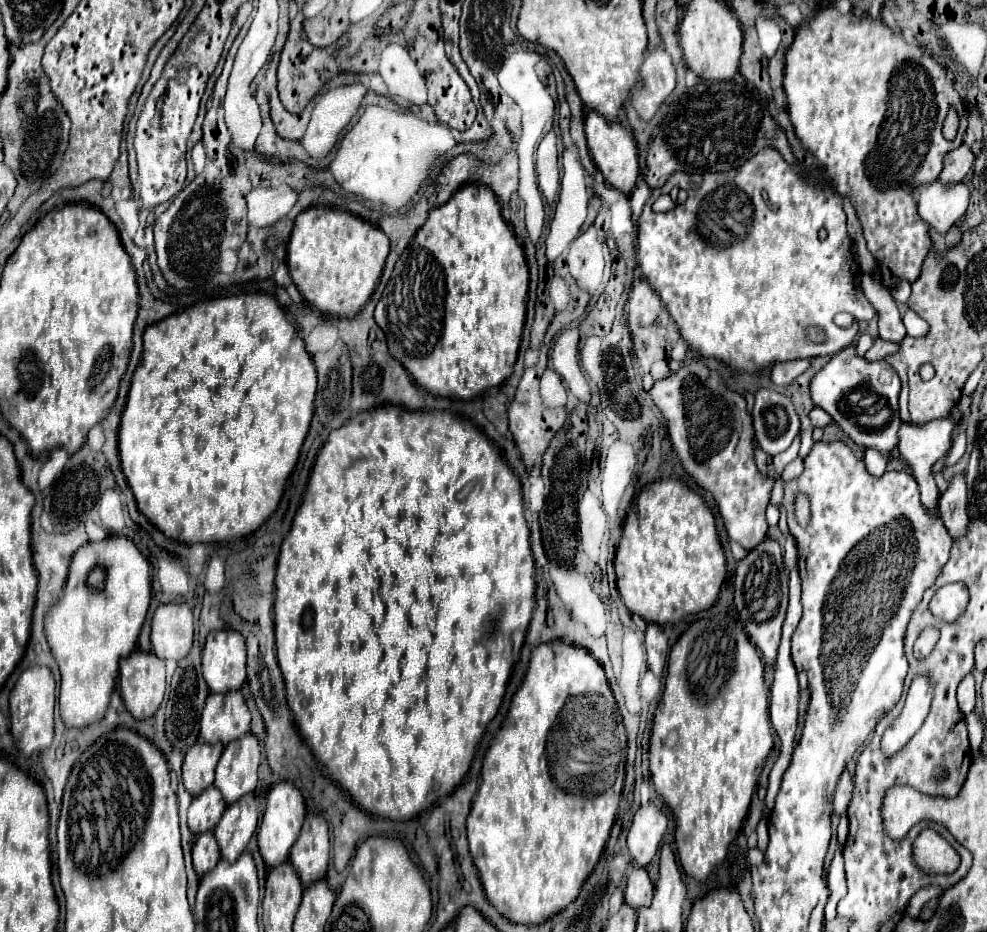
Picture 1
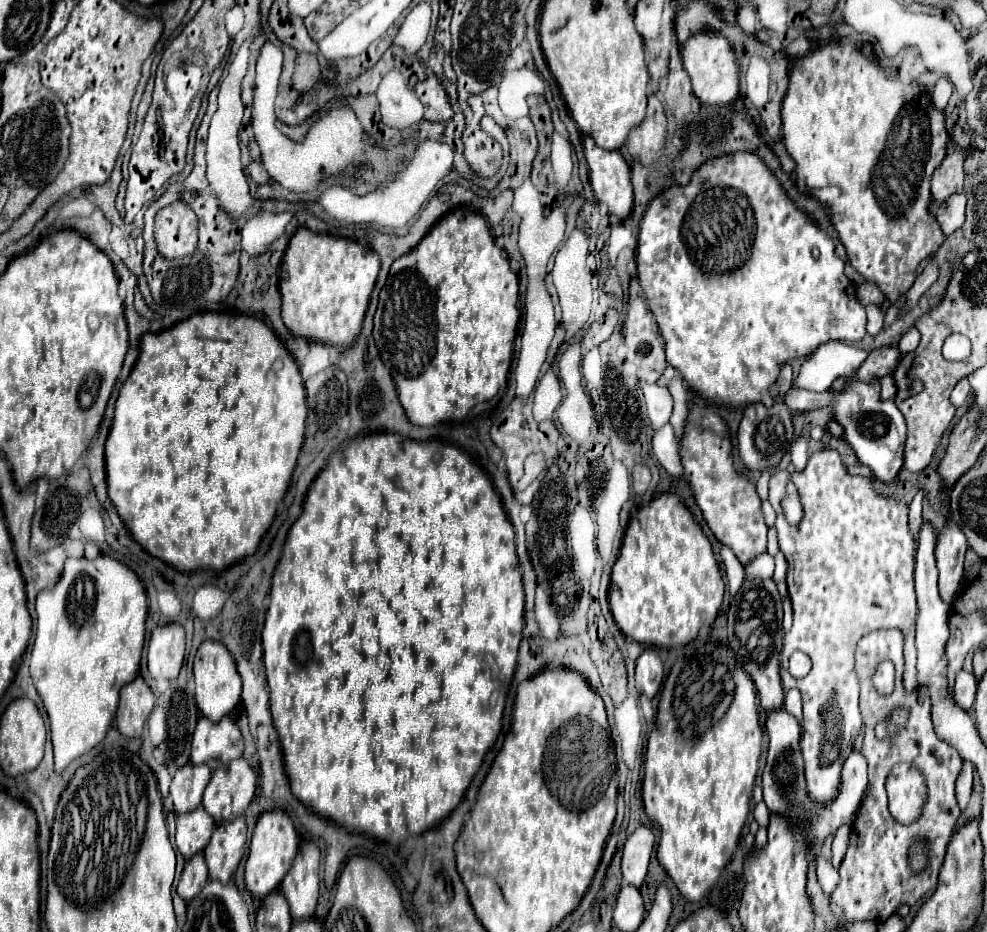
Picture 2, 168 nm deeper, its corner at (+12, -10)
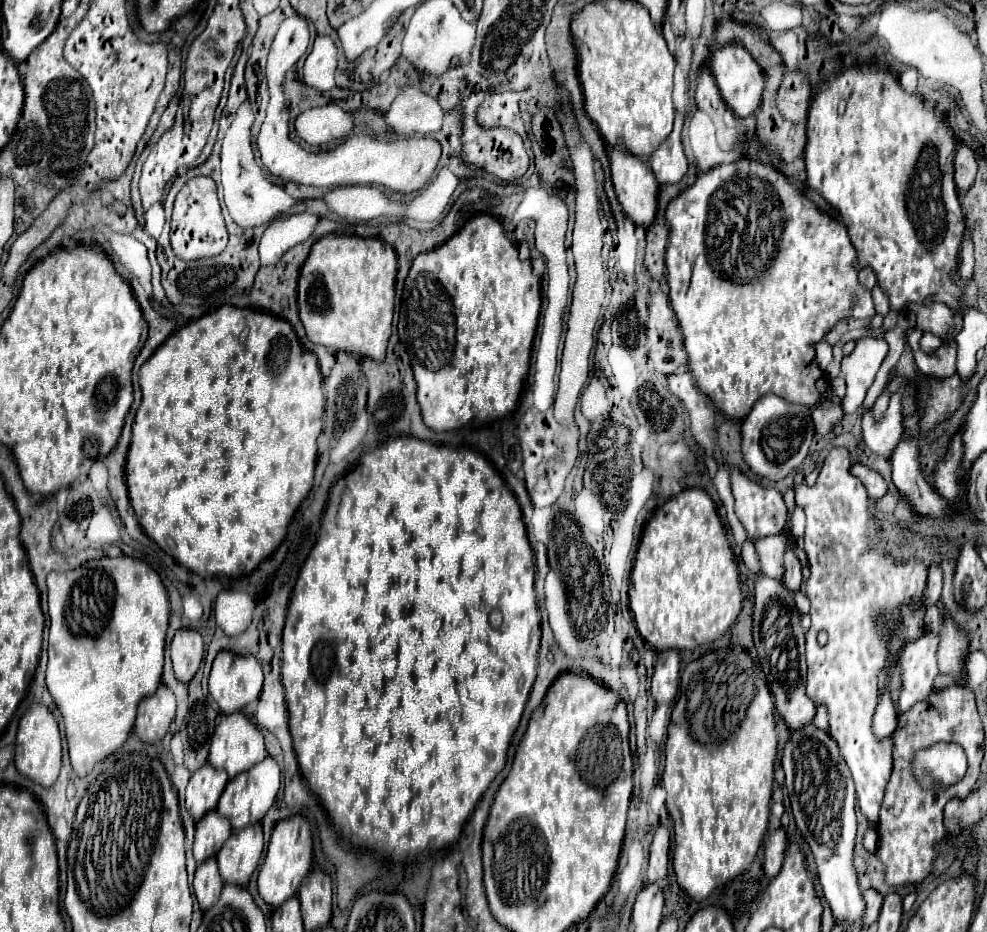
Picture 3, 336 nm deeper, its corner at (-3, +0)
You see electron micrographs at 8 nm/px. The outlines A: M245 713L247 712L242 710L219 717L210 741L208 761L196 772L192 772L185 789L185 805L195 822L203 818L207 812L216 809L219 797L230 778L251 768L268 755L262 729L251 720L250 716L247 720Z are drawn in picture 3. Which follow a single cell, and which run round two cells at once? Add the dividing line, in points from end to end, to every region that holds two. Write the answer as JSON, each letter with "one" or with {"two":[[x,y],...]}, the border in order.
{"A":{"two":[[208,760],[218,769],[223,769],[230,777]]}}

